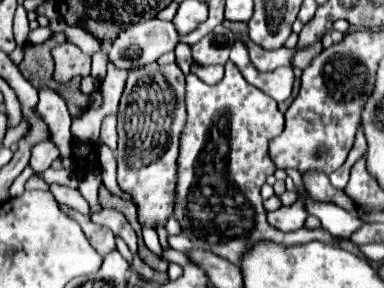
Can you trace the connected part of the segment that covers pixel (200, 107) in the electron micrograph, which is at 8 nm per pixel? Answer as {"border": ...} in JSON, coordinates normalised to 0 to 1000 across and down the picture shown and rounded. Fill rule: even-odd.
{"border":[[[594,215],[578,285],[542,299],[510,257],[484,264],[490,313],[490,431],[474,465],[464,549],[464,667],[458,736],[479,813],[510,861],[542,868],[609,917],[630,903],[641,868],[667,840],[703,833],[719,847],[797,847],[833,833],[844,847],[880,847],[896,826],[854,813],[854,799],[797,799],[740,813],[708,785],[688,750],[677,653],[698,611],[719,597],[698,542],[698,493],[740,451],[740,396],[719,354],[667,299],[646,292],[625,243]]]}

